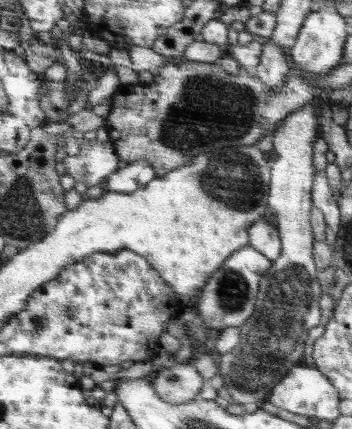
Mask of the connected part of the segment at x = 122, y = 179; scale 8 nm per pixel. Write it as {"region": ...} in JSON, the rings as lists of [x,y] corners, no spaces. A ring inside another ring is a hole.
{"region":[[[148,161],[128,162],[126,167],[118,168],[110,175],[106,189],[115,193],[131,193],[143,189],[156,176]]]}

